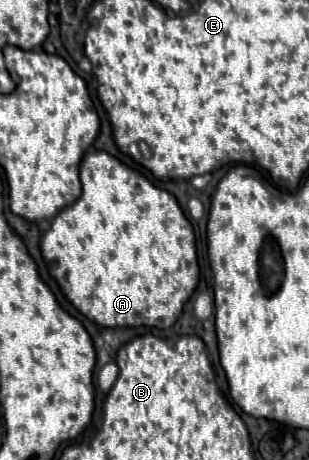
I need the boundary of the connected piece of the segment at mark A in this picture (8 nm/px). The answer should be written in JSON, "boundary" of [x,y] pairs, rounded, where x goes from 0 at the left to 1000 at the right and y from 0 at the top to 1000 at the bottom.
{"boundary":[[[288,330],[275,335],[269,352],[262,352],[262,400],[269,400],[269,422],[249,439],[236,439],[230,448],[204,452],[165,483],[165,496],[146,504],[146,513],[133,517],[133,543],[146,565],[159,570],[159,587],[172,596],[172,604],[191,613],[204,639],[223,648],[223,657],[262,678],[275,683],[288,696],[327,704],[327,709],[353,709],[353,713],[379,713],[379,709],[508,709],[508,713],[547,713],[566,704],[566,696],[579,691],[599,657],[618,648],[625,630],[638,626],[644,613],[644,574],[638,574],[638,535],[631,535],[631,504],[618,483],[605,478],[599,461],[586,457],[573,430],[502,404],[476,383],[463,383],[450,370],[417,365],[411,357],[398,357],[392,348],[379,348],[372,339],[346,335],[346,330]]]}

